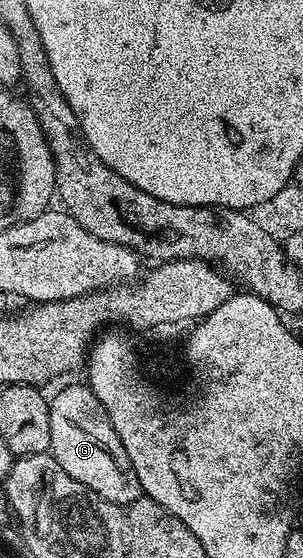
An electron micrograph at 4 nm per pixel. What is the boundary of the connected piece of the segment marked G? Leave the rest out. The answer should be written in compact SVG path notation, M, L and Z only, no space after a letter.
M87 383L68 384L55 397L51 397L48 409L50 410L50 454L82 486L94 490L106 502L114 502L121 506L133 504L141 496L138 474L134 474L134 466L126 454L126 446L122 446L122 438L114 430L102 402L98 400Z

